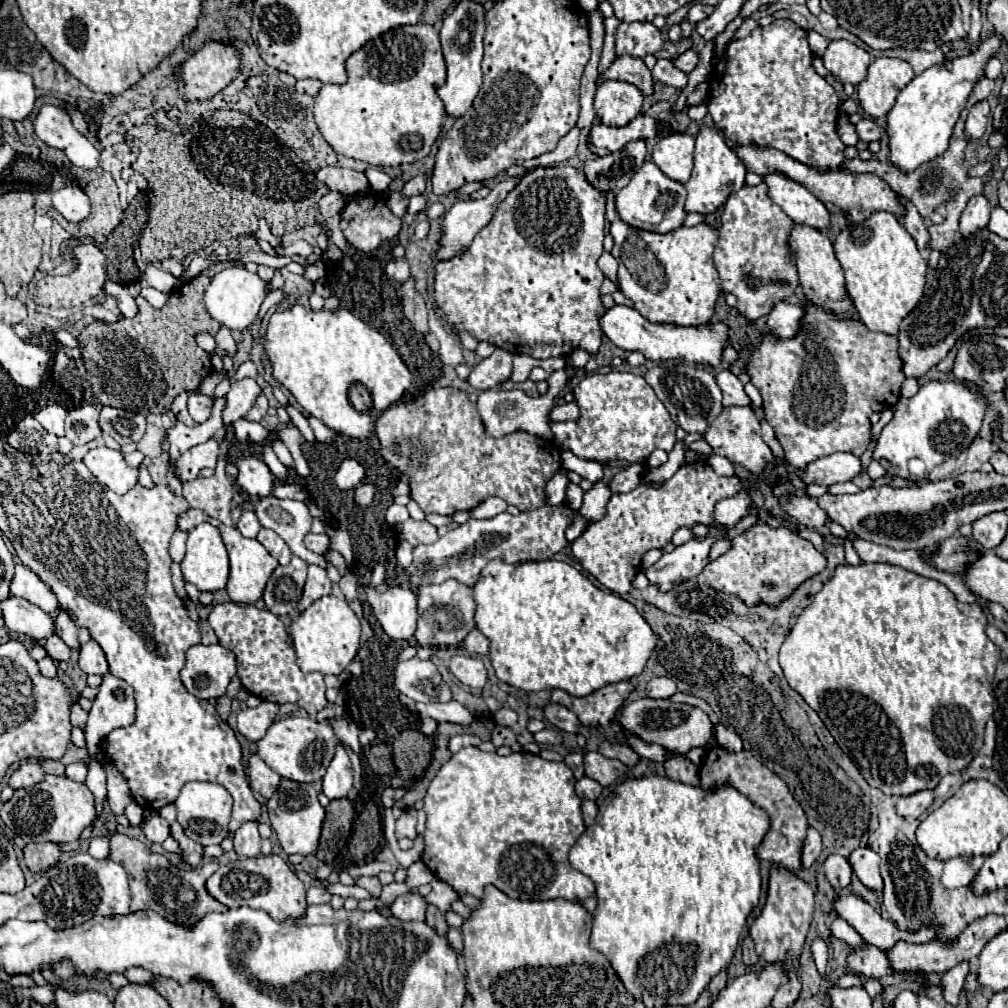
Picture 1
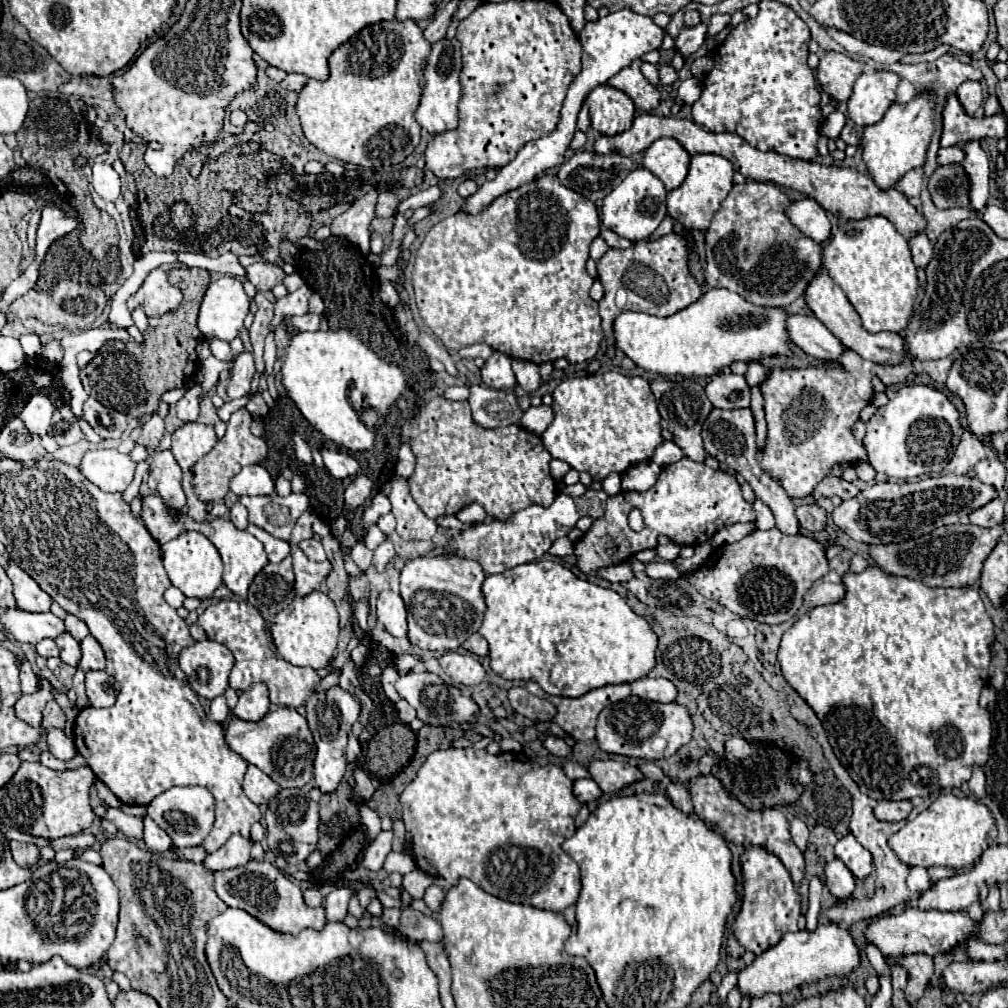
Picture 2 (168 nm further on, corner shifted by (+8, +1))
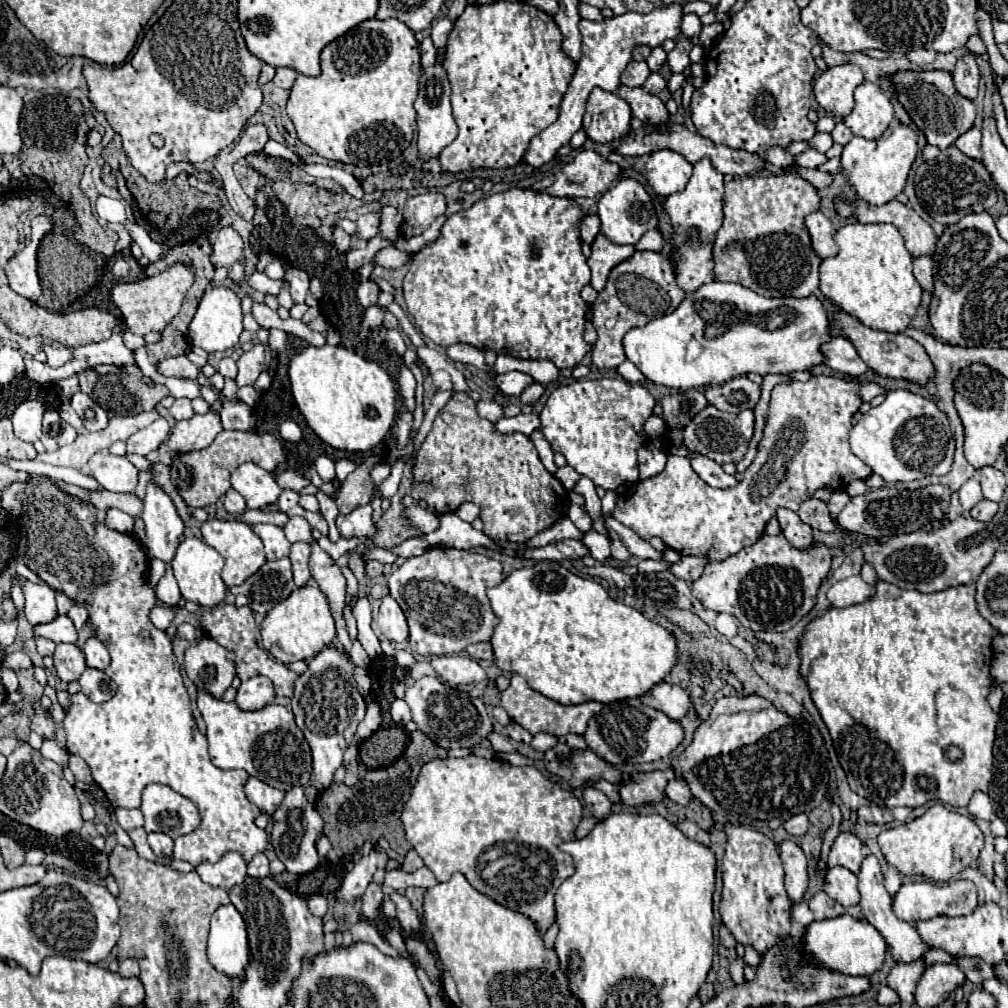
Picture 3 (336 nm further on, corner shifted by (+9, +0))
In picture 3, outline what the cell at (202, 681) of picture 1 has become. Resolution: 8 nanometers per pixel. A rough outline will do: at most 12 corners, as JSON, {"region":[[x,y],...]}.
{"region":[[205,636],[183,666],[199,690],[221,698],[235,678],[229,650]]}

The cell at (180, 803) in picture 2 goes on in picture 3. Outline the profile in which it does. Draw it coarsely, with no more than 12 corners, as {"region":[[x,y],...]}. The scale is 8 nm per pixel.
{"region":[[163,784],[143,790],[147,832],[173,840],[201,824],[199,808]]}

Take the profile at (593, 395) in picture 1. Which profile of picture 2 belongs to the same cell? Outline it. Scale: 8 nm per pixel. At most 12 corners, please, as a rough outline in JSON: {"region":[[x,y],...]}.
{"region":[[564,379],[542,443],[594,479],[662,443],[650,383]]}

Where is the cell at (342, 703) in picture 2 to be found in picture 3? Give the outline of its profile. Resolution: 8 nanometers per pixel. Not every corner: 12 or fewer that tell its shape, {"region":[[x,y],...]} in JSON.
{"region":[[329,646],[295,682],[311,784],[327,790],[365,702],[351,658]]}

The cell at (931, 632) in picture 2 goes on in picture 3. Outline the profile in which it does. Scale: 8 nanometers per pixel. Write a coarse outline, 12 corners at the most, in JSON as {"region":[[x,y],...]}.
{"region":[[879,580],[799,638],[865,798],[967,806],[999,716],[975,586]]}

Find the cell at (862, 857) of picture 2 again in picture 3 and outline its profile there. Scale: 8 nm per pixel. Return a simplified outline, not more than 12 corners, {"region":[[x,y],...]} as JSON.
{"region":[[853,832],[833,842],[827,866],[859,874],[865,852]]}

